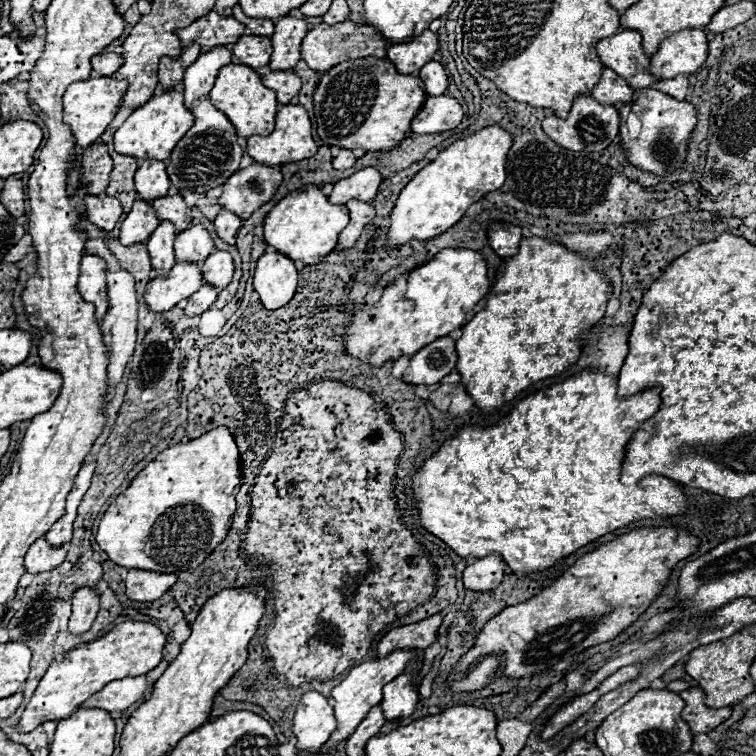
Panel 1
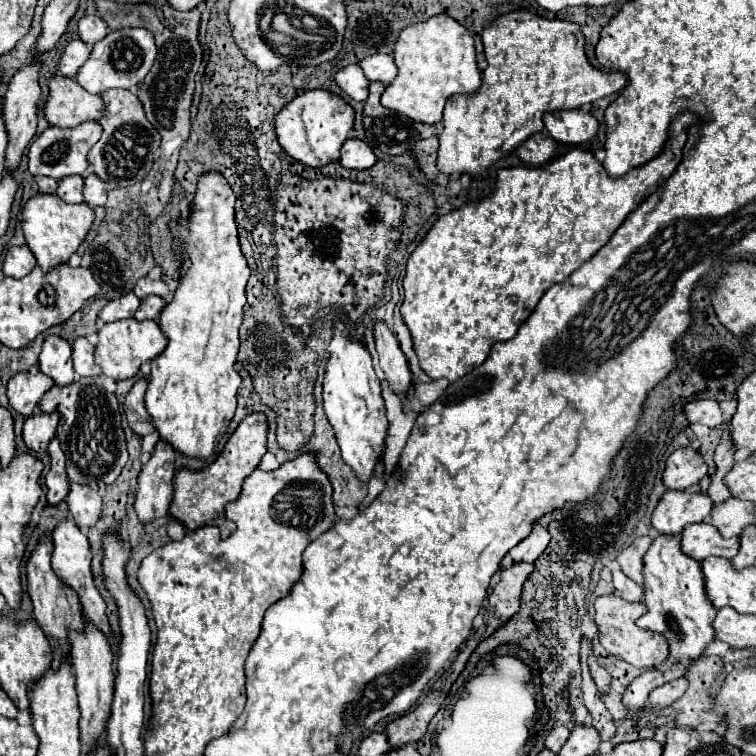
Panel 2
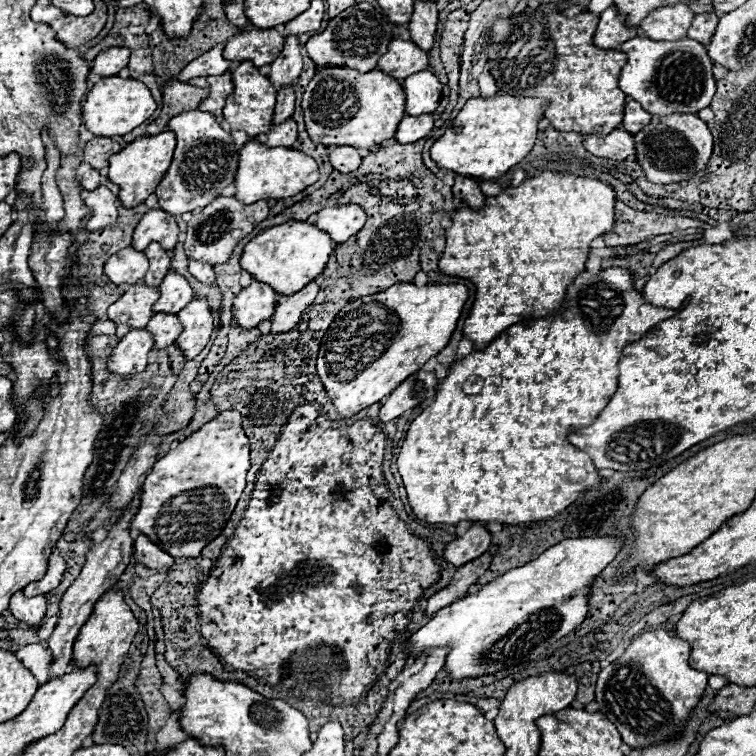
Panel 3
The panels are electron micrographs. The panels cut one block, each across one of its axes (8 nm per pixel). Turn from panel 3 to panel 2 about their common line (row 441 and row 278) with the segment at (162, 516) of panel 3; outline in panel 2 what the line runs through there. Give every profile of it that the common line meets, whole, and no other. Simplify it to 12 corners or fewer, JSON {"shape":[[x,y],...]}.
{"shape":[[218,172],[198,182],[192,264],[160,314],[138,476],[144,526],[170,514],[176,452],[200,460],[236,412],[250,270]]}

